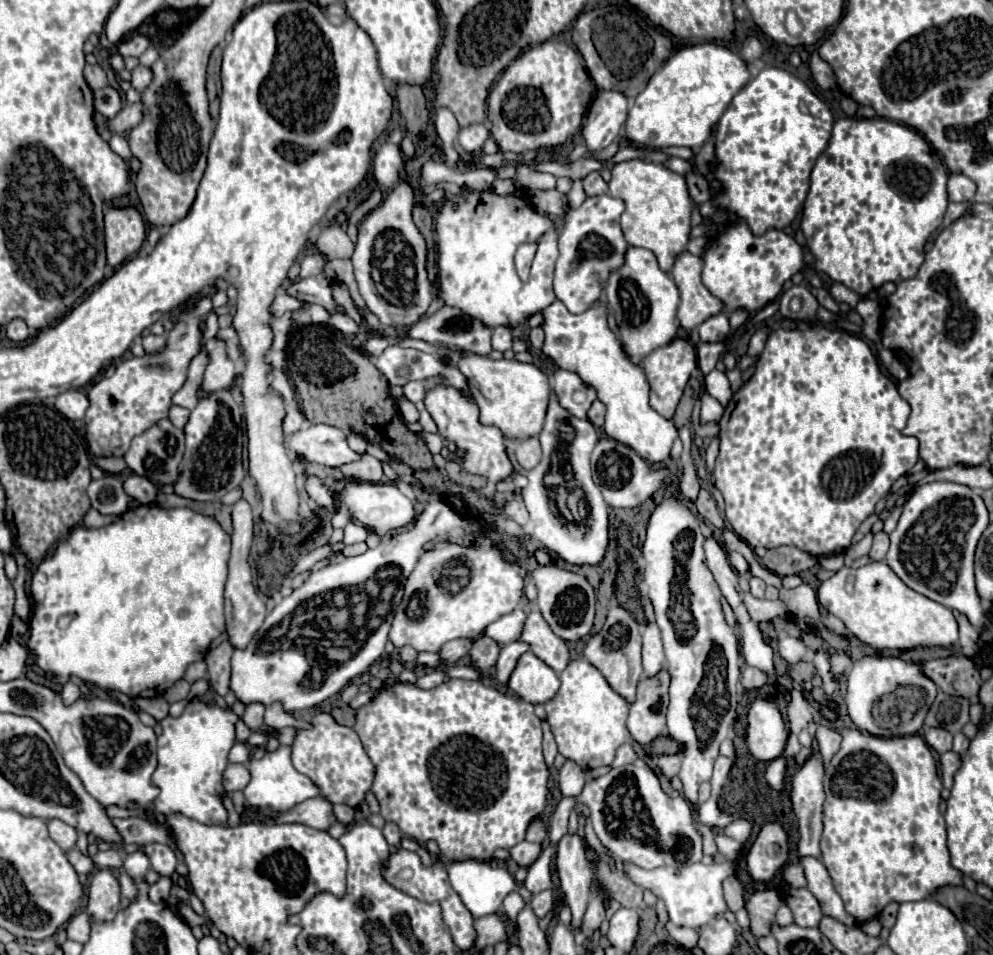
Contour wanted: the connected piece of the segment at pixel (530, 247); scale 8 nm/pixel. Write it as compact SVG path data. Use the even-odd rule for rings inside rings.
M523 244L517 254L515 254L515 266L517 266L517 274L521 280L527 280L527 272L531 266L531 260L535 256L535 244Z

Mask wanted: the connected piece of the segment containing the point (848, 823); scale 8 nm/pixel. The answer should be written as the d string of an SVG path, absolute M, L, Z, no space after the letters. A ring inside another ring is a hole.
M857 728L847 730L843 734L843 742L841 742L841 750L835 756L833 762L835 770L831 774L825 774L825 830L823 830L823 838L821 838L821 858L825 868L829 870L829 876L835 884L837 894L841 896L845 908L849 914L853 914L859 922L865 922L869 918L879 916L879 912L889 904L889 902L913 902L913 900L923 900L931 896L931 888L939 888L939 884L961 884L963 874L951 866L949 862L949 850L947 850L947 831L943 814L939 812L939 792L943 788L939 776L937 776L937 766L935 766L935 758L929 750L929 746L925 744L925 740L921 736L899 736L899 738L879 738L879 736L871 736L867 732L861 732Z

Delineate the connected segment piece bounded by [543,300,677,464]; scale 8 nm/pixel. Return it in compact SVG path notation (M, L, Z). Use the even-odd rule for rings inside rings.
M555 300L551 308L543 310L545 344L543 352L559 366L579 374L585 384L597 390L597 398L607 406L605 434L629 448L633 448L649 464L659 464L669 458L677 428L671 420L665 420L649 406L649 384L643 376L643 368L627 360L619 338L607 326L607 308L599 302L587 312L575 316Z

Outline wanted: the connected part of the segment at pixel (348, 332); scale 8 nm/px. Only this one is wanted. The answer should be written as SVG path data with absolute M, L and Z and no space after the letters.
M331 312L331 324L341 330L345 336L355 336L355 334L361 334L361 326L351 320L347 314L343 312Z

